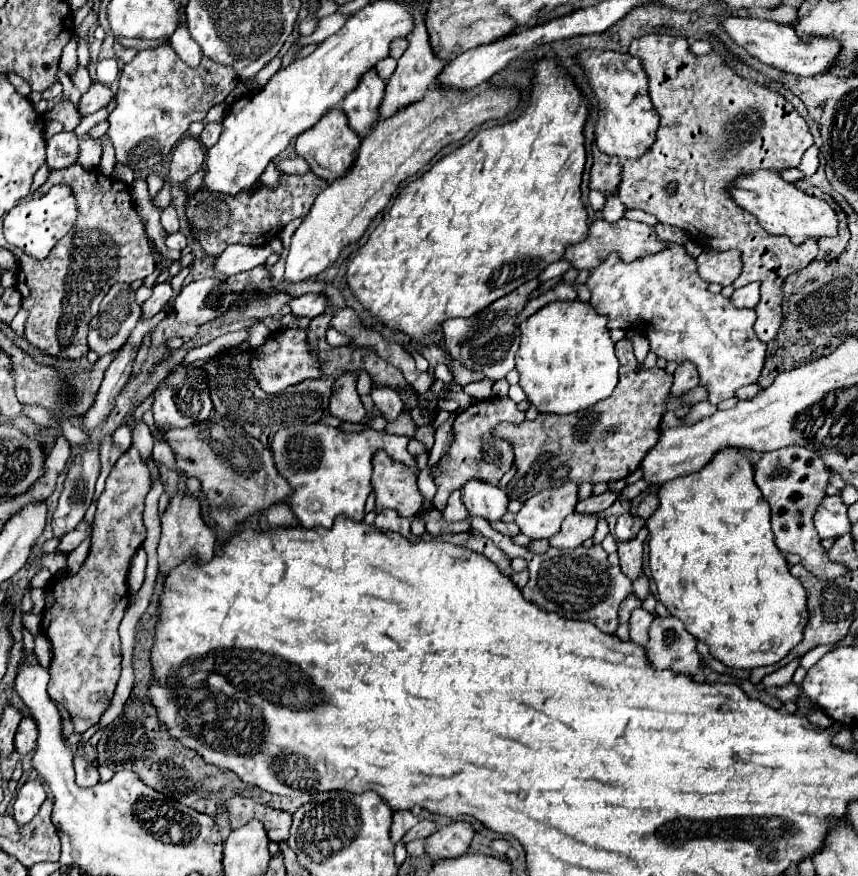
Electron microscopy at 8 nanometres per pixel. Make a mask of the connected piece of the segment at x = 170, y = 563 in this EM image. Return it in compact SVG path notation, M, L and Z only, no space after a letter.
M175 494L169 500L169 506L165 508L165 512L161 514L161 540L159 540L159 572L161 576L169 574L173 568L177 568L177 564L181 564L189 552L195 552L199 556L199 560L207 562L211 560L215 550L215 532L209 524L205 524L203 516L201 516L201 504L197 498L193 498L191 494Z

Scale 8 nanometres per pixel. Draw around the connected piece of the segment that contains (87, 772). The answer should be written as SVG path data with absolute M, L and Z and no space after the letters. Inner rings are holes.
M79 752L75 760L75 780L81 788L91 788L99 782L99 772L91 766L91 760L85 760L85 756Z

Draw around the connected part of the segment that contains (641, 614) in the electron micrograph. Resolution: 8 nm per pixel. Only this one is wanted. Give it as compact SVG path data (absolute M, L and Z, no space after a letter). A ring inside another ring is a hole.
M635 608L635 610L631 612L629 622L631 622L631 640L633 640L633 642L637 642L637 644L641 644L641 646L647 644L647 640L649 640L647 630L649 630L651 620L653 620L653 614L649 614L649 612L643 610L643 608Z

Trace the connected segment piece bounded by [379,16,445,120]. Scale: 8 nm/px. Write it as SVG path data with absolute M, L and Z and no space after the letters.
M417 16L415 20L415 28L411 30L411 36L407 38L409 40L409 48L405 50L405 54L399 58L399 66L395 70L395 74L391 76L387 88L385 88L385 96L379 104L379 120L385 120L385 118L391 118L395 112L415 104L417 100L423 98L423 94L435 84L437 76L441 74L445 62L439 60L431 46L429 46L429 38L427 38L427 28L425 28L425 22L423 22L423 16Z

